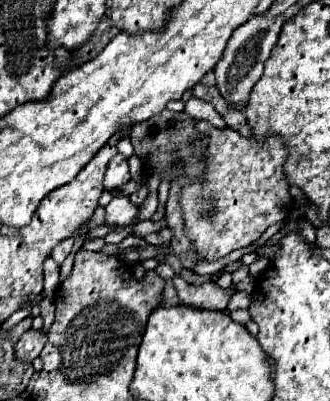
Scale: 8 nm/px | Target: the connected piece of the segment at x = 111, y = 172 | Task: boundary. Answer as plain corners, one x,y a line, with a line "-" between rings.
117,154
111,162
109,162
109,168
107,168
107,176
105,176
105,190
113,190
113,188
119,188
123,184
127,184
131,180
131,174
129,174
129,164
127,164
127,158

